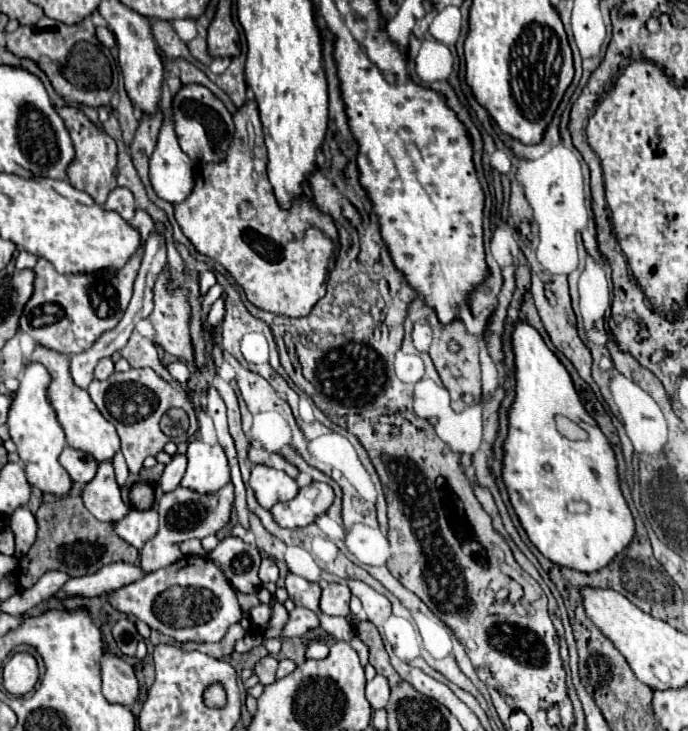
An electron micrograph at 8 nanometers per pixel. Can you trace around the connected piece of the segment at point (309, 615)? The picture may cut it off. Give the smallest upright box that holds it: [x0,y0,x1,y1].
[284,607,318,637]

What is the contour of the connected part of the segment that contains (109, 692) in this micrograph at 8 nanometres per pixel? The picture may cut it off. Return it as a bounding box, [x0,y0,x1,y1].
[100,651,138,705]

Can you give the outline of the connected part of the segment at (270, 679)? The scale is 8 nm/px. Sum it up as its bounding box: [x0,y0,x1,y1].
[254,655,278,685]

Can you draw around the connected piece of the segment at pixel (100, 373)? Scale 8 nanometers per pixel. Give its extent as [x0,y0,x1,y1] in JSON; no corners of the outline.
[94,359,114,381]

